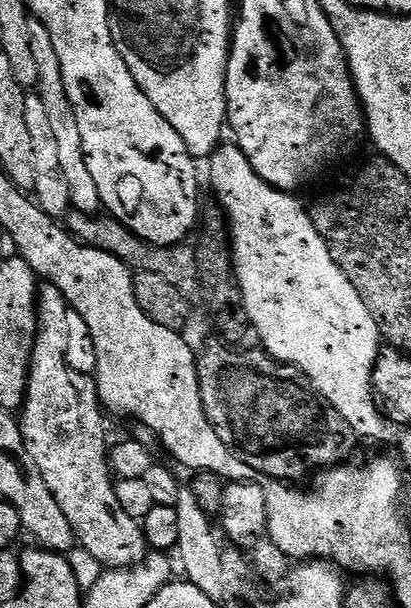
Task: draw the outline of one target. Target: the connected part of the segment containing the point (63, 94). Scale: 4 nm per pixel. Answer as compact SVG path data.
M28 19L27 25L29 34L33 37L29 47L33 50L34 63L39 75L37 95L41 98L41 102L45 102L49 122L53 122L53 134L57 137L57 150L61 157L61 170L65 174L65 182L69 182L71 187L71 207L76 213L94 216L103 208L103 199L97 190L97 182L93 182L93 174L89 174L85 150L81 142L81 130L77 126L75 117L75 108L69 102L69 94L65 88L65 74L61 74L61 58L57 58L53 38L49 38L49 30L45 30L40 20Z

